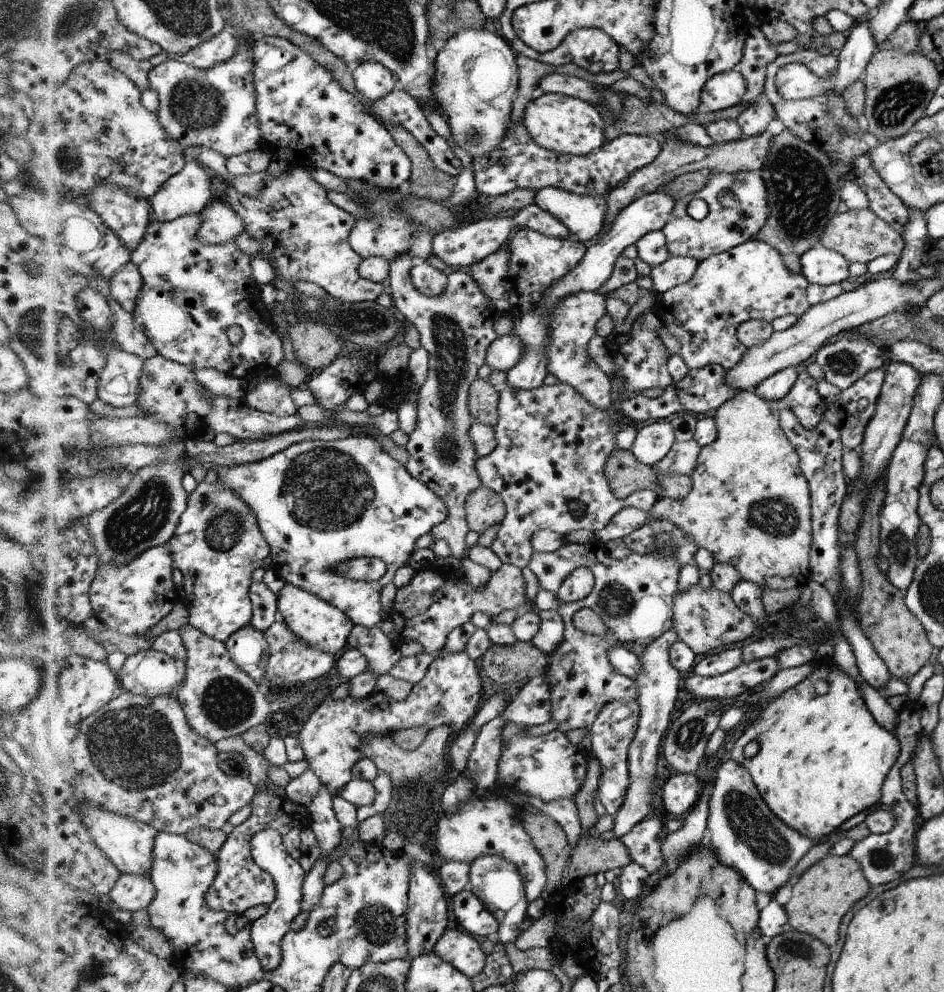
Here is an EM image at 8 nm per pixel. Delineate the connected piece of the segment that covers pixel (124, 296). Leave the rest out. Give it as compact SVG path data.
M130 261L111 283L114 300L120 302L127 311L134 313L145 285L139 264Z

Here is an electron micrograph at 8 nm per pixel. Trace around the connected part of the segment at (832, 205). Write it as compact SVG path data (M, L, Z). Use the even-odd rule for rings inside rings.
M788 127L773 137L768 159L761 170L761 177L765 179L769 189L770 216L764 228L755 234L755 238L775 247L781 253L785 266L789 267L794 274L801 274L801 256L819 243L827 221L842 208L840 196L842 180L834 171L829 158L820 149L799 139Z

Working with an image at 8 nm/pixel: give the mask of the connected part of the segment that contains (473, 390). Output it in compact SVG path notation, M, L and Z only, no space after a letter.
M477 379L469 388L469 414L473 422L494 428L499 421L500 394L487 379Z

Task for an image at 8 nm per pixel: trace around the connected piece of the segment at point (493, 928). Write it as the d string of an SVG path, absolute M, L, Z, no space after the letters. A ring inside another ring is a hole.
M464 890L448 897L448 906L452 922L462 929L474 936L495 937L500 924L472 891Z

